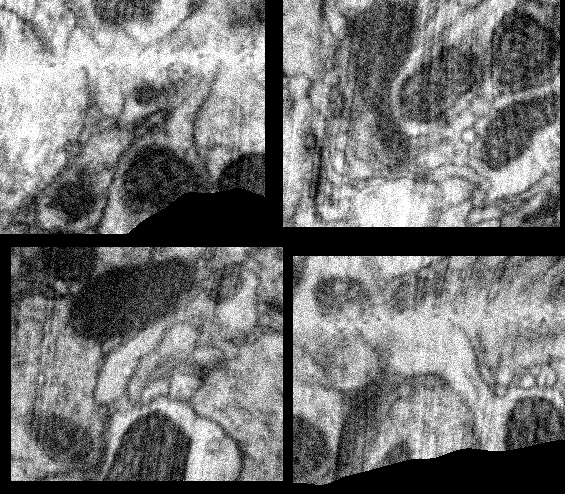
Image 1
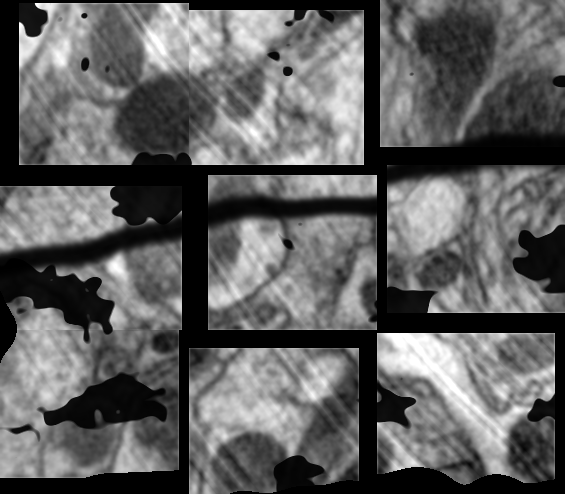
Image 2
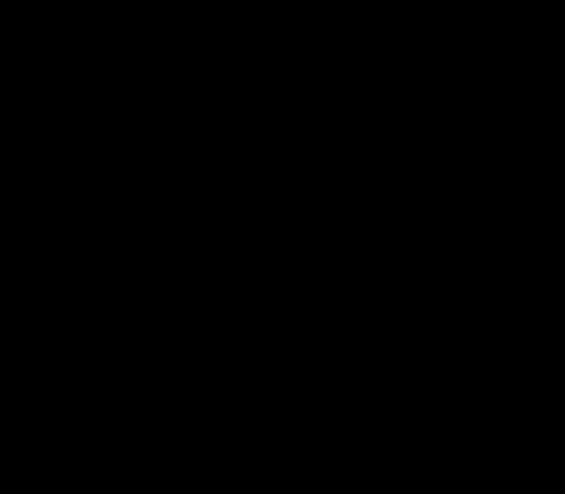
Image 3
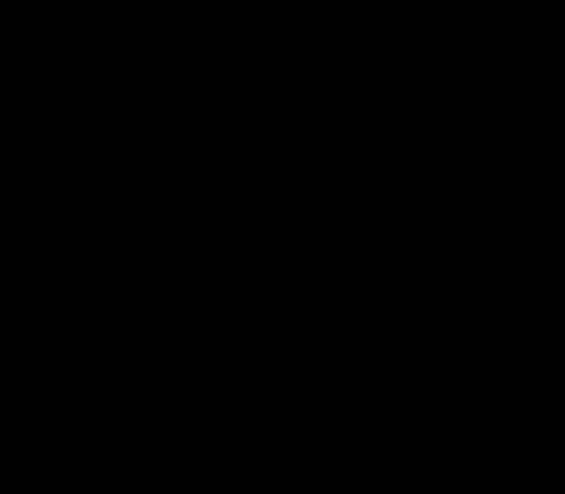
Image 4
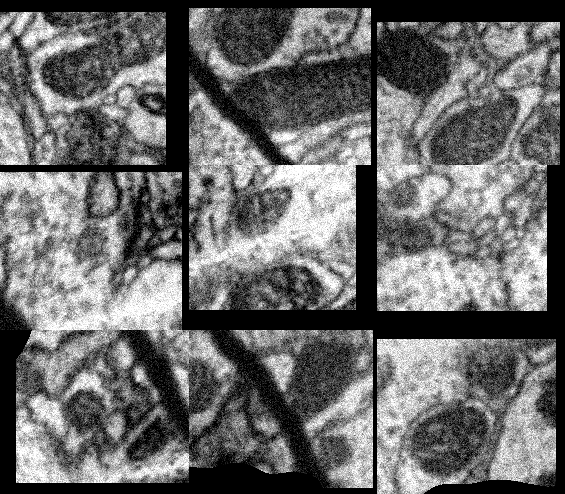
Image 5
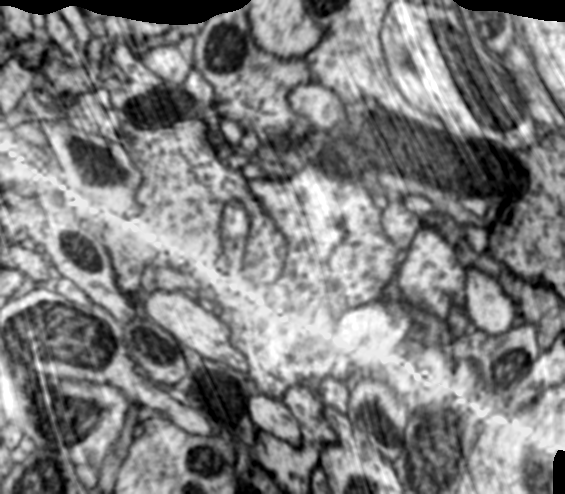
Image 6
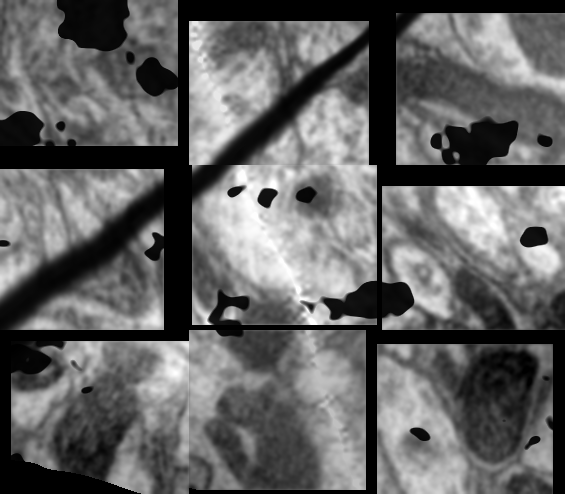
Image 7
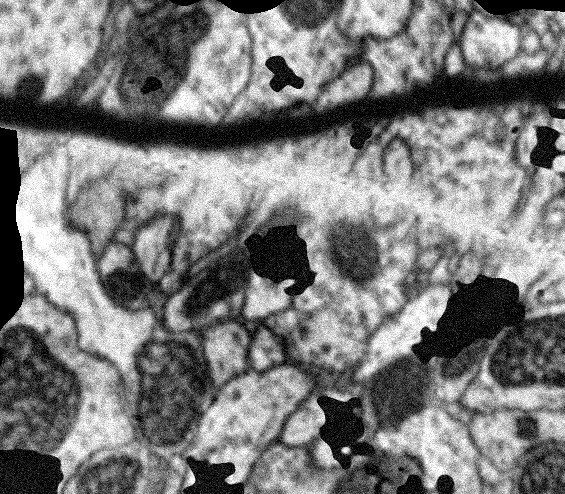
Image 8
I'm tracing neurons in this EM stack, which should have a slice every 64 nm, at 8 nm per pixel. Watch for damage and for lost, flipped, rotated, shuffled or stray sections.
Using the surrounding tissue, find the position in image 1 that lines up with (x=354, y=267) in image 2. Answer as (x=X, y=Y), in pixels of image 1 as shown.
(x=307, y=266)

